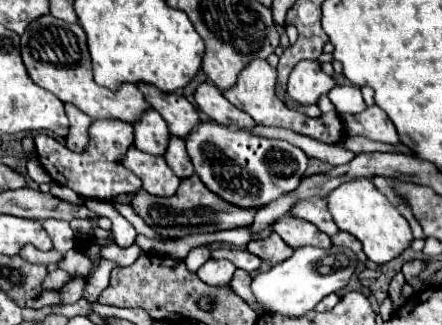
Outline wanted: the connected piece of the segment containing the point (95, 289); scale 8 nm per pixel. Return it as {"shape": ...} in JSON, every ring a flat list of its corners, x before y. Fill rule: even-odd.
{"shape":[[100,261,100,265,96,267,96,271,90,277,86,277,82,299,86,299,88,303,98,303,98,297,106,289,106,285,110,281,110,273,116,267,120,267,116,261]]}

